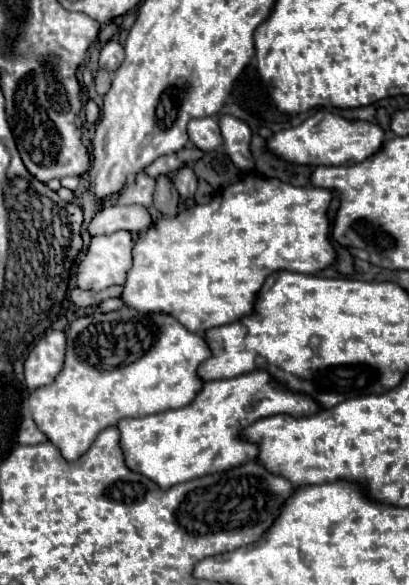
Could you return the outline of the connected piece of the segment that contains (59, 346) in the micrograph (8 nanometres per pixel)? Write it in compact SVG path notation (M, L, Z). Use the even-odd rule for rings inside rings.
M51 329L43 333L29 349L25 359L25 383L29 389L37 385L49 385L53 377L61 371L61 361L65 357L65 333Z

